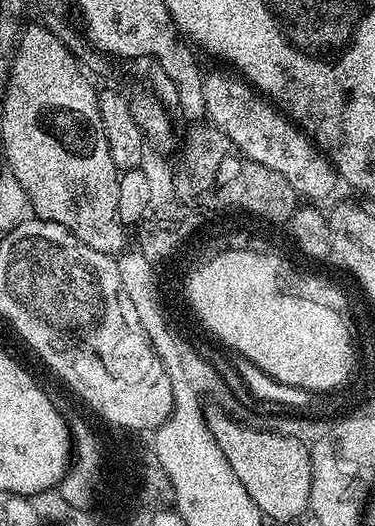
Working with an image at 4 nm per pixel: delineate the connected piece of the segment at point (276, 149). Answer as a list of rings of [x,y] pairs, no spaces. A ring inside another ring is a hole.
[[[206,70],[204,72],[205,80],[203,81],[203,101],[205,102],[205,119],[208,120],[212,126],[218,127],[223,133],[227,133],[227,137],[231,137],[233,144],[238,149],[240,149],[240,151],[242,151],[242,153],[251,161],[259,161],[259,165],[264,165],[267,167],[267,169],[272,169],[275,171],[275,173],[279,173],[280,176],[284,176],[287,180],[287,183],[297,191],[298,196],[301,196],[305,199],[307,197],[309,199],[306,200],[309,200],[313,203],[321,203],[323,202],[321,200],[329,198],[334,193],[337,183],[339,184],[339,176],[334,170],[333,164],[329,161],[329,156],[326,155],[324,151],[321,151],[319,148],[317,148],[316,143],[314,143],[313,140],[310,139],[309,136],[306,135],[305,132],[302,131],[301,128],[298,127],[288,115],[282,113],[276,106],[274,106],[272,102],[270,102],[270,100],[266,99],[265,96],[262,95],[252,83],[245,82],[245,80],[242,79],[240,75],[234,73],[232,70],[221,70],[225,71]]]

